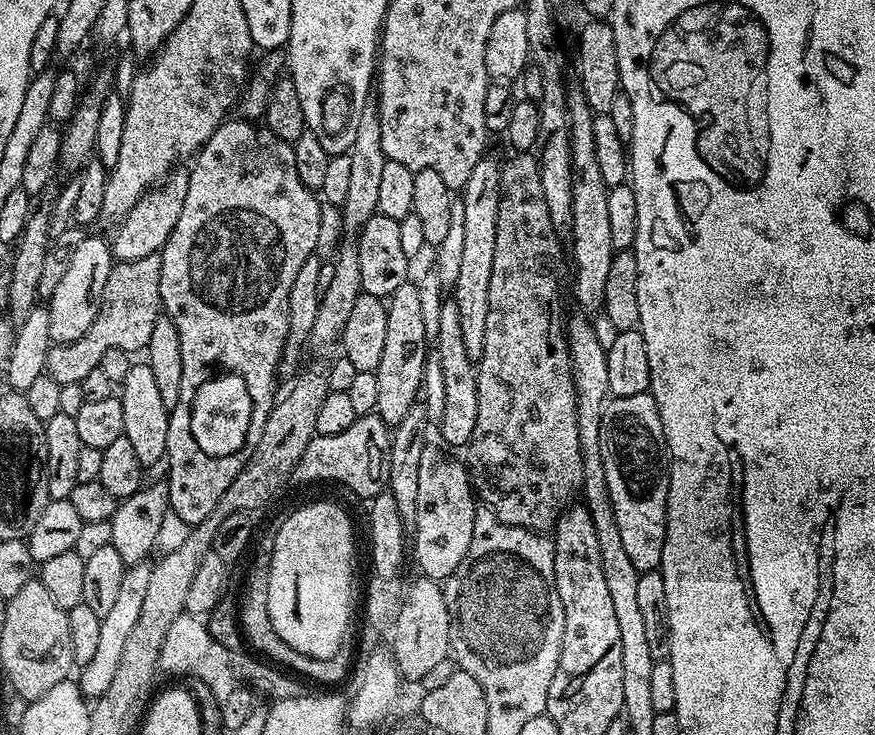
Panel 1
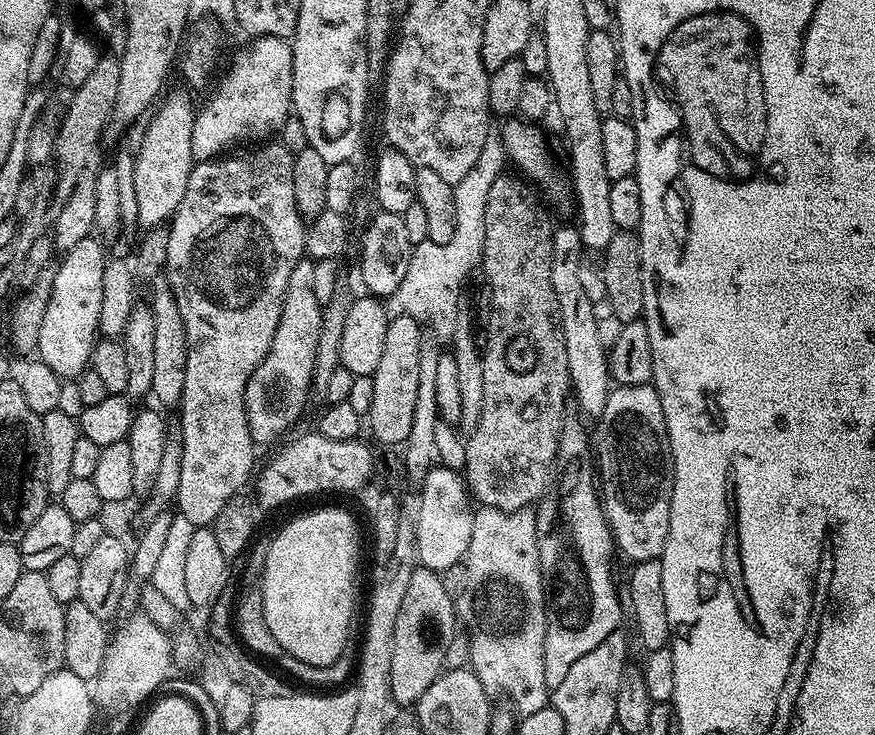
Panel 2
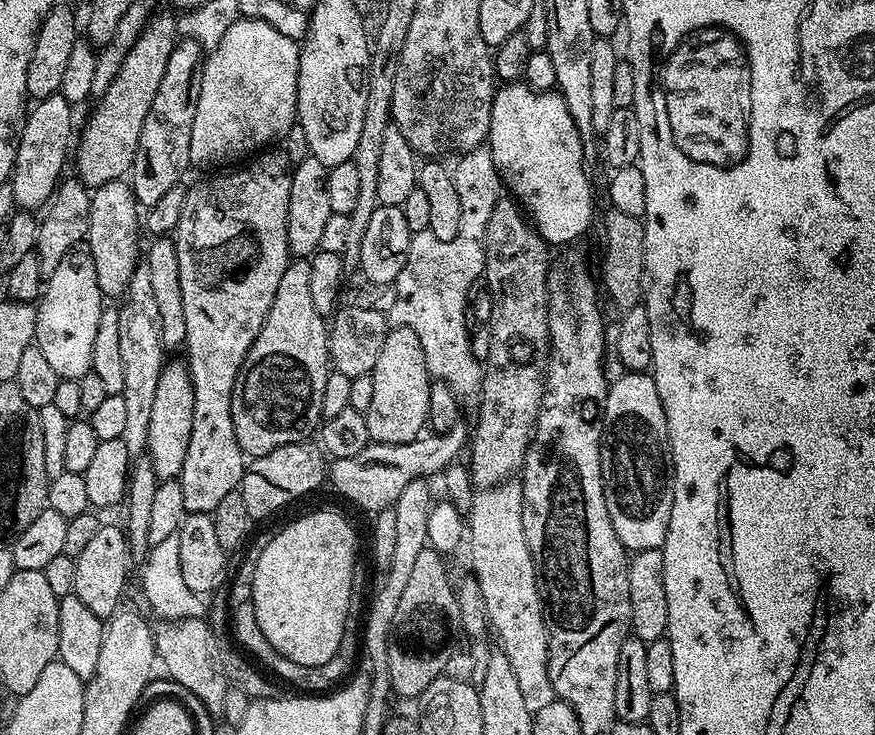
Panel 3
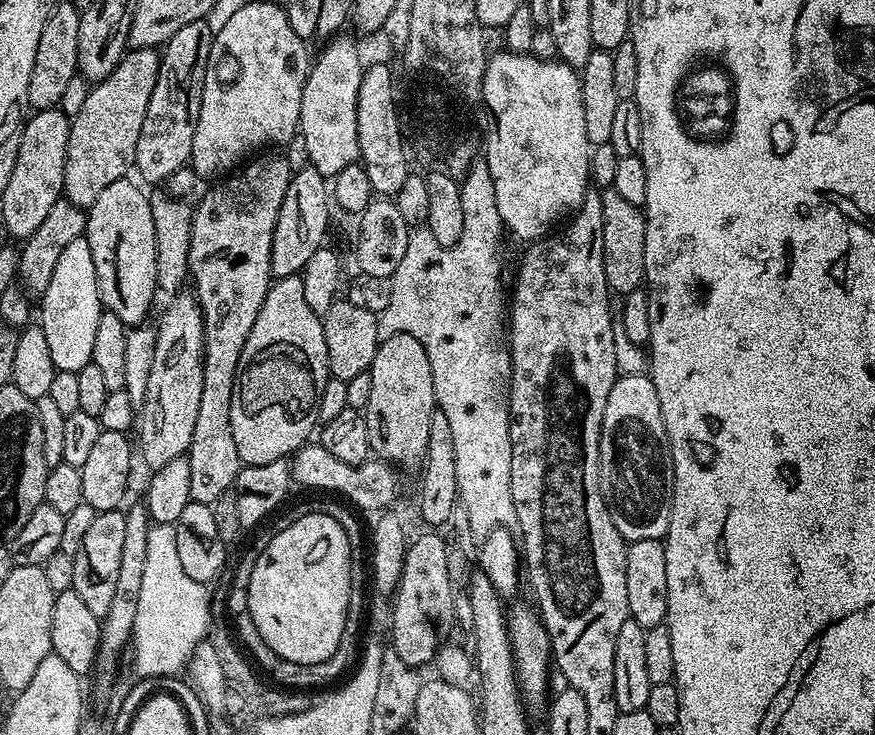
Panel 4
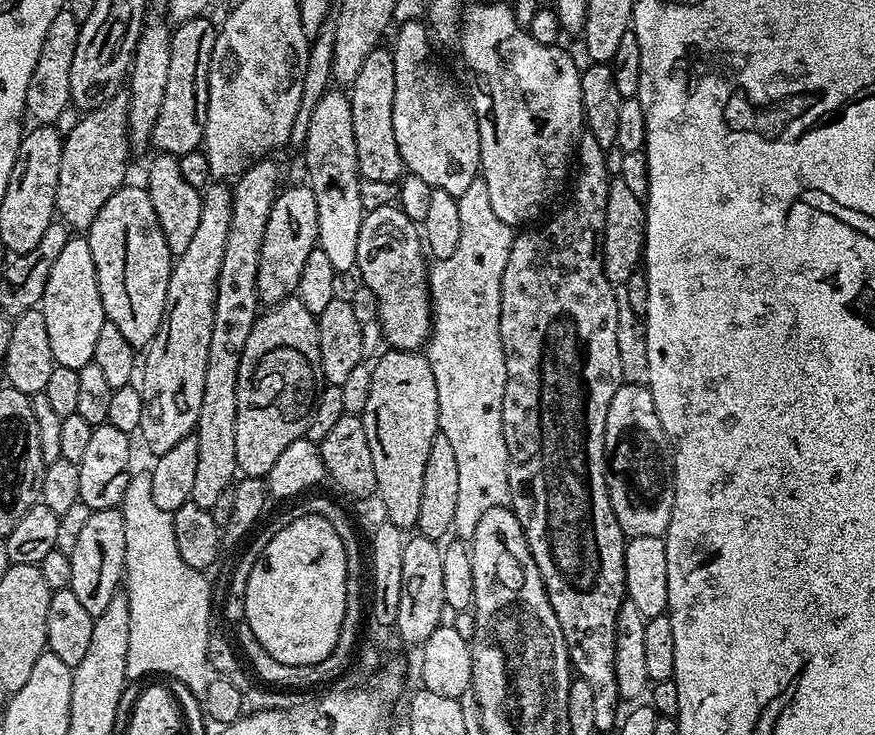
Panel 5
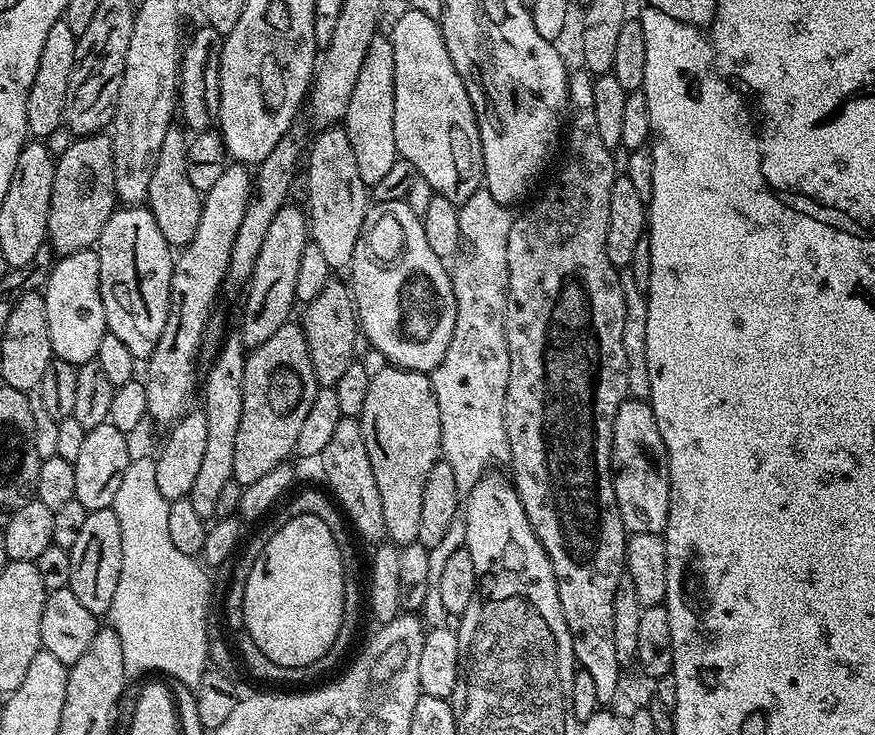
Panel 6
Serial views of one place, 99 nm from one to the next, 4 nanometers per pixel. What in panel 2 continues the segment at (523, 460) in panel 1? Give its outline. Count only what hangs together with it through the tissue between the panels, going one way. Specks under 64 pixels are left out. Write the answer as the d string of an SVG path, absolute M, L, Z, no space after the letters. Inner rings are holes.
M515 175L499 176L486 197L482 268L484 266L484 276L492 291L492 309L488 312L488 341L482 344L485 397L477 428L466 440L466 462L462 471L471 499L477 505L503 512L531 509L549 491L554 472L548 467L556 464L560 429L566 423L564 403L570 400L562 318L558 314L558 298L554 298L554 282L550 282L554 223L536 193L539 192L537 185L523 175Z

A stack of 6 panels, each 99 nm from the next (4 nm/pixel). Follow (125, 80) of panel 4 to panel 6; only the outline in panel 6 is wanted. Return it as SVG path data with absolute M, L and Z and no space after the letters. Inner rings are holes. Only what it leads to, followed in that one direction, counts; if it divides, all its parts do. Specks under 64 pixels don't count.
M97 134L73 139L69 149L56 157L47 239L53 253L69 256L84 248L92 248L99 241L102 226L106 226L117 207L111 135Z

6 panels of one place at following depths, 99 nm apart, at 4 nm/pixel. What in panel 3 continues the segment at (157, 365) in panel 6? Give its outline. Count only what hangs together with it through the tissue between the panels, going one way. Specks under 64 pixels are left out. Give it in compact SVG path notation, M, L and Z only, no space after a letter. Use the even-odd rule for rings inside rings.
M180 359L165 363L151 407L146 455L152 459L154 474L160 481L179 477L186 450L190 450L190 430L194 430L194 382L187 363Z

